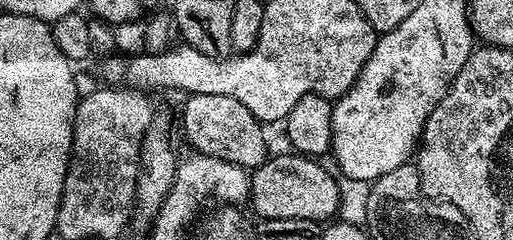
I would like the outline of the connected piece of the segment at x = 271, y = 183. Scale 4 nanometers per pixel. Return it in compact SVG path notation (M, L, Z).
M289 154L290 156L271 155L258 168L250 172L250 199L249 203L259 212L262 220L272 218L304 218L319 222L330 222L339 215L338 203L342 195L338 192L338 180L330 177L328 169L317 159L301 154Z

